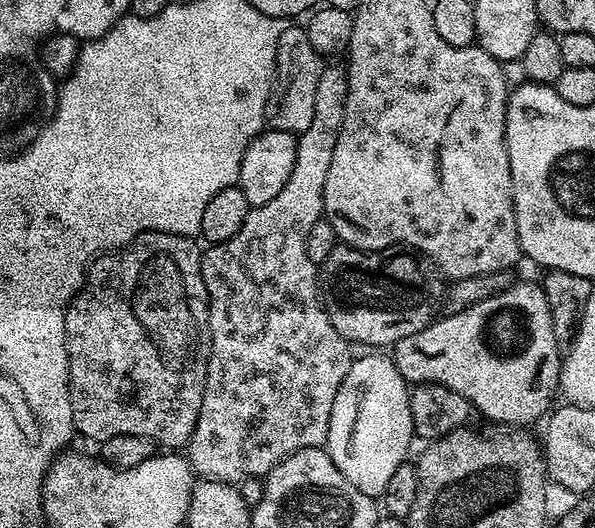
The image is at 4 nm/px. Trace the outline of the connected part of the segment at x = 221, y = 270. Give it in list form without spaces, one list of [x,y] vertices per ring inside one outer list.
[[[324,64],[321,80],[317,83],[317,92],[313,102],[313,123],[304,133],[297,137],[297,159],[293,163],[293,171],[281,191],[269,199],[269,203],[252,207],[245,215],[245,223],[241,223],[241,231],[233,235],[233,239],[222,241],[216,245],[208,244],[201,253],[201,275],[207,288],[207,306],[209,307],[209,331],[211,332],[211,358],[207,364],[205,391],[201,399],[201,411],[197,415],[197,427],[193,427],[191,440],[185,446],[186,456],[191,468],[200,478],[208,481],[230,481],[238,483],[250,477],[266,478],[267,473],[278,461],[284,461],[290,453],[302,449],[317,449],[327,444],[329,419],[333,411],[333,399],[337,399],[337,391],[349,375],[349,367],[353,360],[352,346],[333,327],[327,310],[323,308],[319,287],[319,269],[309,259],[307,240],[313,223],[323,216],[323,192],[325,179],[329,176],[329,163],[333,160],[333,147],[337,147],[337,135],[341,131],[341,123],[345,119],[345,99],[347,98],[347,70],[342,64]]]

